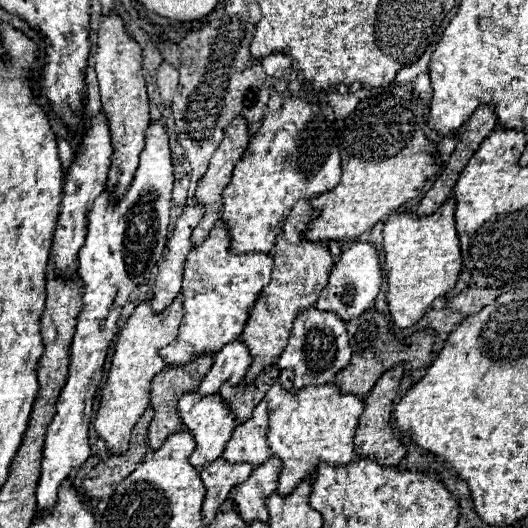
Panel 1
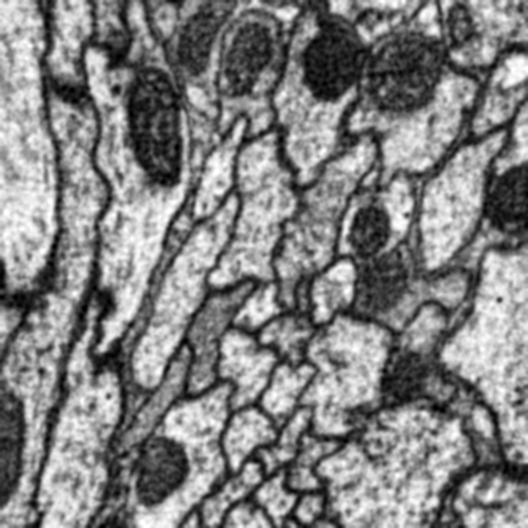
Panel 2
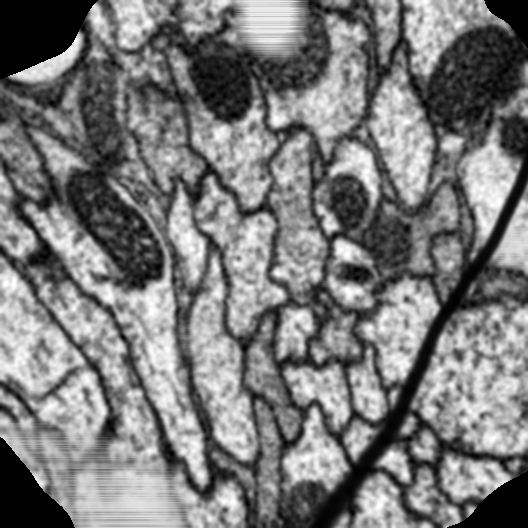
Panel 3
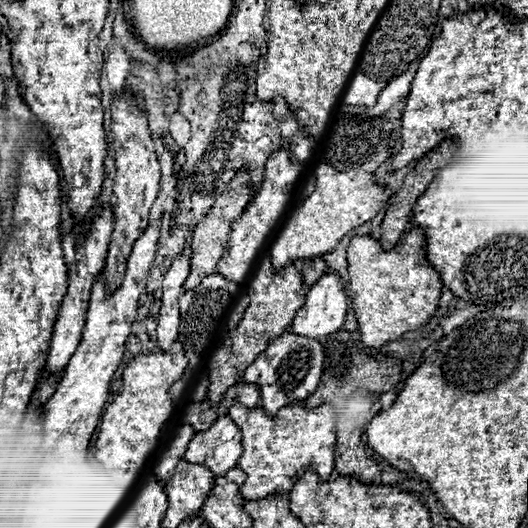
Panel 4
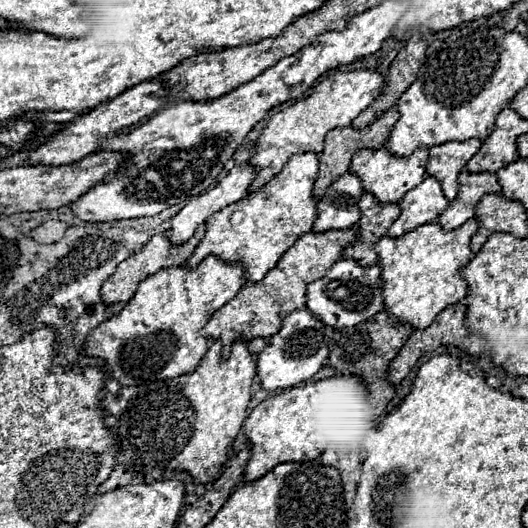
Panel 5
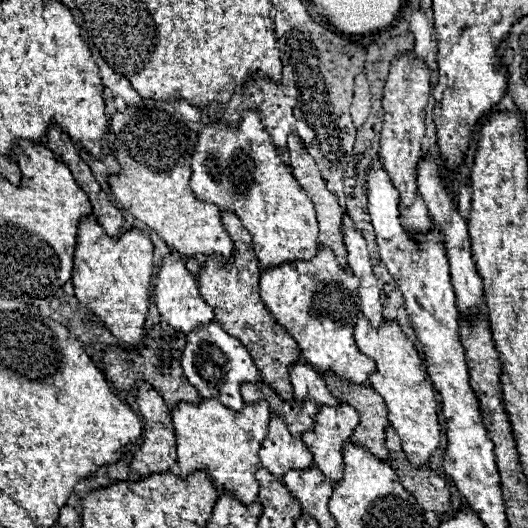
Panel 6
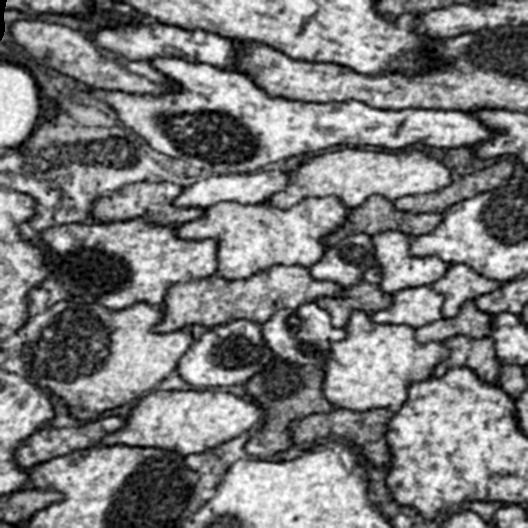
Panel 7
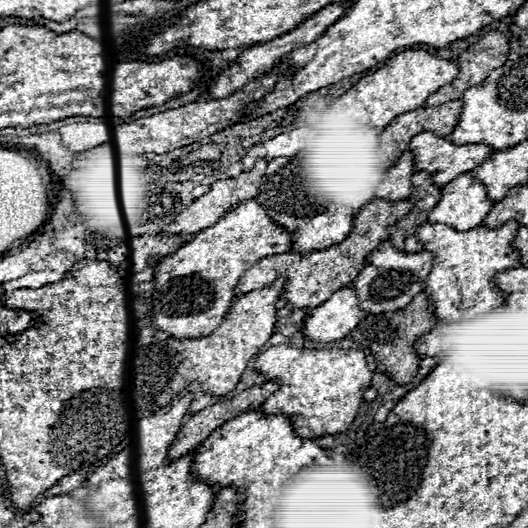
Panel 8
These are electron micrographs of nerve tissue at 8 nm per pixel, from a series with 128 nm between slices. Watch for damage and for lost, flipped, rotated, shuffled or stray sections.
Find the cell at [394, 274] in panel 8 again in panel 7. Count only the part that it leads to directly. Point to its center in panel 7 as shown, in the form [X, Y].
[305, 336]

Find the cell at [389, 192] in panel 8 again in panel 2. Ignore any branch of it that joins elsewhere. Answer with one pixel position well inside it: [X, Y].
[262, 306]

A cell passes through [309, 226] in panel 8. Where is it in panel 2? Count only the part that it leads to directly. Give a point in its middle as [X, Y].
[266, 183]

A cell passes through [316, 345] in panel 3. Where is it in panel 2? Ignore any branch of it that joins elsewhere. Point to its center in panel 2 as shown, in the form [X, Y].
[289, 334]

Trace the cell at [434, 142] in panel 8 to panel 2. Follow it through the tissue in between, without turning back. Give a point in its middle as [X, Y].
[246, 364]

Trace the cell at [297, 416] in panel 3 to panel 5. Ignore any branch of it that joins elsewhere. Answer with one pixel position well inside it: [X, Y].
[340, 146]

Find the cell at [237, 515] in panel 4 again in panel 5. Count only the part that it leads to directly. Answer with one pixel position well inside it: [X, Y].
[472, 188]

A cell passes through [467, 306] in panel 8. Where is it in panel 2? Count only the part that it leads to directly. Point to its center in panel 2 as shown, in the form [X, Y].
[351, 352]

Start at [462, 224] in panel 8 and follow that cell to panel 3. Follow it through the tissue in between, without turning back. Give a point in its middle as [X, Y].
[369, 401]

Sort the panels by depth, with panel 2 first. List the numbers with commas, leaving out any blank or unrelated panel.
2, 3, 7, 5, 1, 6, 4, 8

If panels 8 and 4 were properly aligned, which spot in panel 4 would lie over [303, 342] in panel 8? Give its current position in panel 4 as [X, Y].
[332, 296]

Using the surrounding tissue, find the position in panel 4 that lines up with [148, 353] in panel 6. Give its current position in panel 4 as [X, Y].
[366, 346]

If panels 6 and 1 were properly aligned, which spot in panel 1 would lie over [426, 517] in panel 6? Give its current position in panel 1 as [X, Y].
[101, 517]

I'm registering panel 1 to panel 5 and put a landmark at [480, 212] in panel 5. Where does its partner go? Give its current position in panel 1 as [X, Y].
[281, 487]

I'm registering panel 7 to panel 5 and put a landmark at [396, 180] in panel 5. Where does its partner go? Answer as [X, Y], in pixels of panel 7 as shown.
[420, 268]

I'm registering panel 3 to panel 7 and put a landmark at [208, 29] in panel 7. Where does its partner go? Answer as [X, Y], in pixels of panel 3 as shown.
[30, 284]

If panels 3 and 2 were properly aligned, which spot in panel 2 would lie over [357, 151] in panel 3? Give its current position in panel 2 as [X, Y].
[398, 209]

